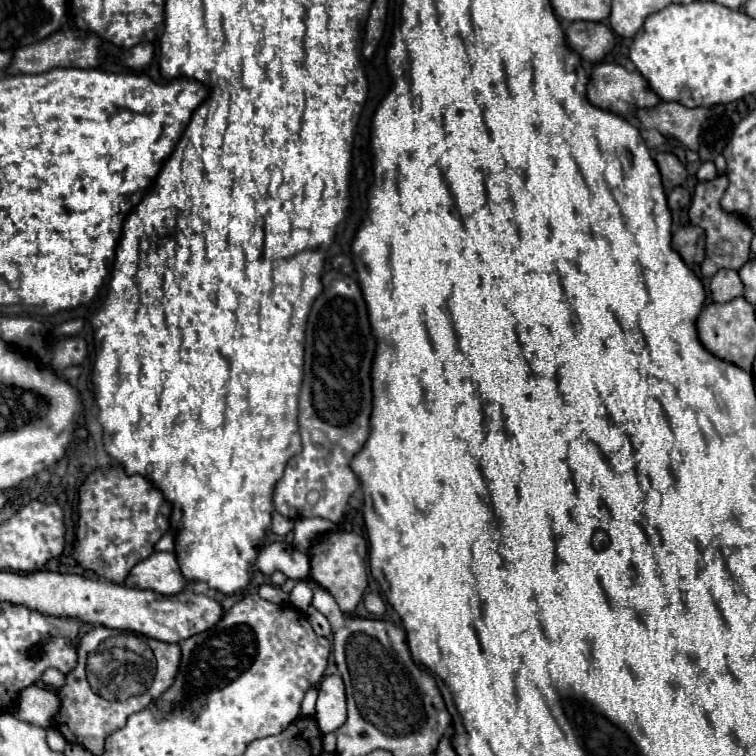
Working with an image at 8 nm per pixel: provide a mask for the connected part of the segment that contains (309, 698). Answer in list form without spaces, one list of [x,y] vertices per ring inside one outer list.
[[[312,686],[312,688],[306,692],[306,696],[304,696],[304,702],[302,702],[302,716],[304,716],[304,714],[314,714],[316,698],[318,698],[318,690],[316,690],[316,686]]]

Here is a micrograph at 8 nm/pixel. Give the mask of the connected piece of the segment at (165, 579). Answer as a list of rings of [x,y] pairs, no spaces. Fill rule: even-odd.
[[[154,552],[150,558],[132,568],[126,584],[136,588],[150,588],[166,596],[184,592],[188,580],[180,572],[176,558],[176,552]]]

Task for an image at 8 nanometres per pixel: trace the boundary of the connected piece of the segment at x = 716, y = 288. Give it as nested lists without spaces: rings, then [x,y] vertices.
[[[718,270],[710,280],[710,292],[714,302],[730,302],[744,294],[744,284],[736,270]]]

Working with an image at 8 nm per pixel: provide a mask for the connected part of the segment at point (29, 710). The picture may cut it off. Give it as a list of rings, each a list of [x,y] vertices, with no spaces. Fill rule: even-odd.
[[[28,686],[18,696],[18,708],[12,712],[18,720],[22,720],[22,706],[24,706],[24,720],[36,726],[50,726],[52,714],[56,714],[56,708],[60,706],[58,698],[44,690],[42,686]]]

